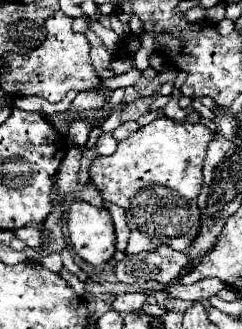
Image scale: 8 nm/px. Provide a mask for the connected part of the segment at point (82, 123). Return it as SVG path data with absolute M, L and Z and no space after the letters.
M85 119L73 121L67 135L69 147L83 147L87 143L87 137L89 137L89 123Z

